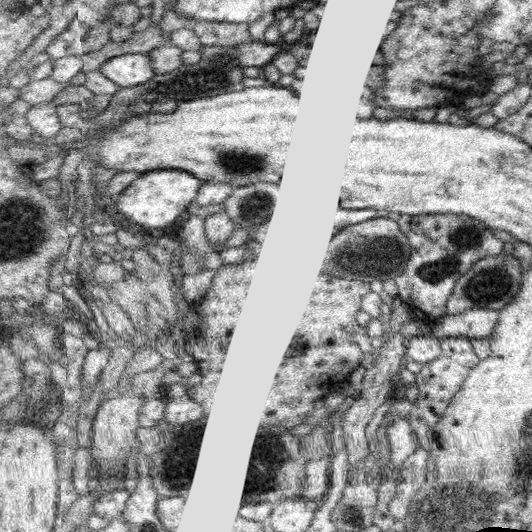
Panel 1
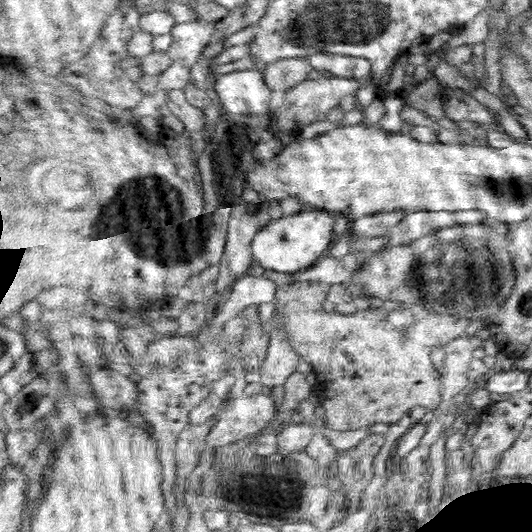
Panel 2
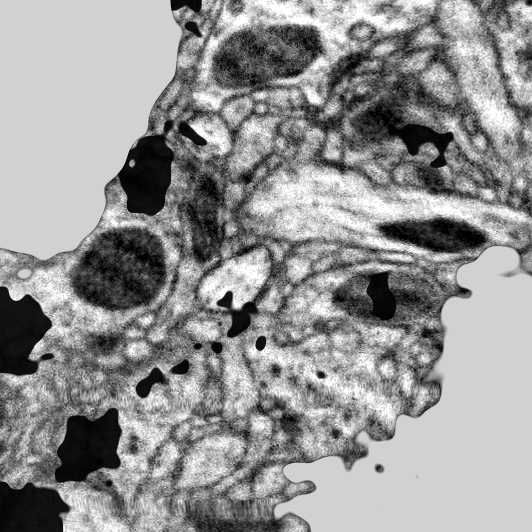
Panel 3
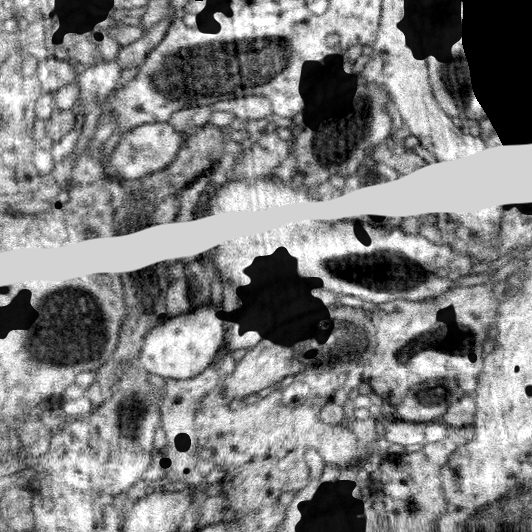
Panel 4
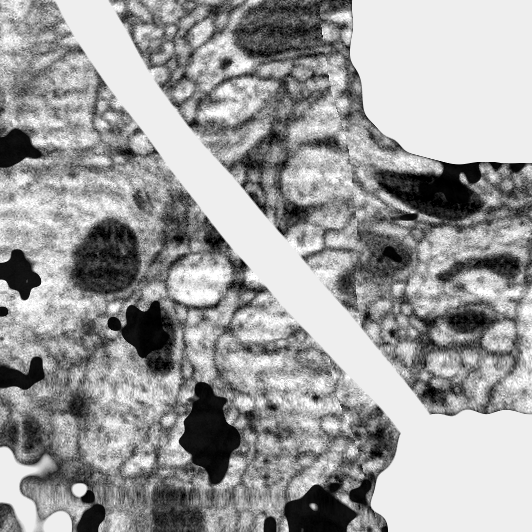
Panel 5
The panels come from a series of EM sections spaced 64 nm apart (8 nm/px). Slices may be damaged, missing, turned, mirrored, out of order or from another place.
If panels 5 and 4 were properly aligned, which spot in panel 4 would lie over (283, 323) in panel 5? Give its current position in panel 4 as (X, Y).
(272, 371)

